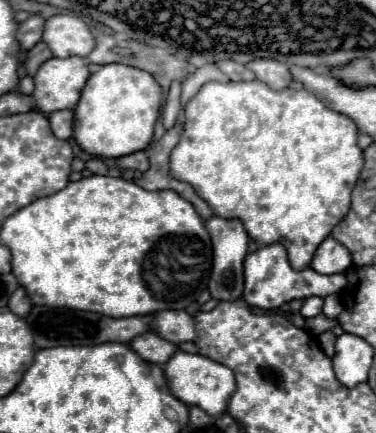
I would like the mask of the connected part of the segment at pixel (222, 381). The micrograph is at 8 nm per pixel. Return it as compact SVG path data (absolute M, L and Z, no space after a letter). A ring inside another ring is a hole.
M180 349L164 365L164 375L168 381L170 393L176 399L184 401L186 405L196 405L214 417L220 417L226 411L226 401L230 399L230 395L236 389L234 375L226 365L220 365L220 363L216 363L204 355L186 353Z

